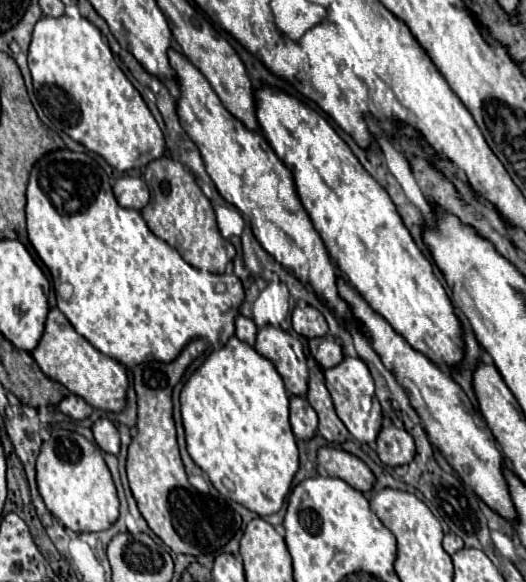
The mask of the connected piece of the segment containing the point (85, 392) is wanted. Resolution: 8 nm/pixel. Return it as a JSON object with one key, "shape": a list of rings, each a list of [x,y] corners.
{"shape":[[[57,309],[49,311],[45,333],[39,341],[39,347],[31,355],[49,379],[65,385],[73,395],[83,397],[91,407],[111,413],[121,413],[125,409],[127,383],[129,383],[125,367],[119,361],[101,355],[85,337],[81,337],[73,329],[73,325],[61,311]]]}

